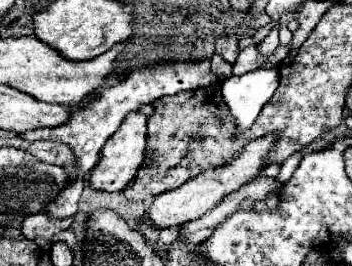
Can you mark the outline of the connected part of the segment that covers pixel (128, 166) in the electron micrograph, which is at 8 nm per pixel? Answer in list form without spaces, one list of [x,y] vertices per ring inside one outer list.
[[[129,113],[121,127],[109,137],[105,147],[101,149],[101,159],[97,167],[91,173],[91,187],[93,189],[103,189],[103,191],[121,191],[125,189],[137,175],[139,167],[145,163],[145,143],[147,143],[147,133],[145,133],[145,115],[143,113]]]

